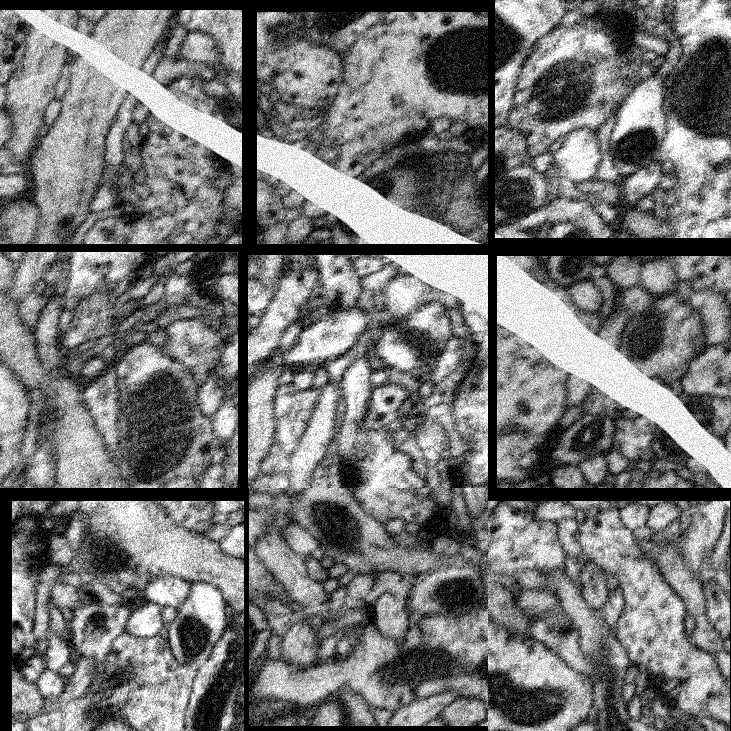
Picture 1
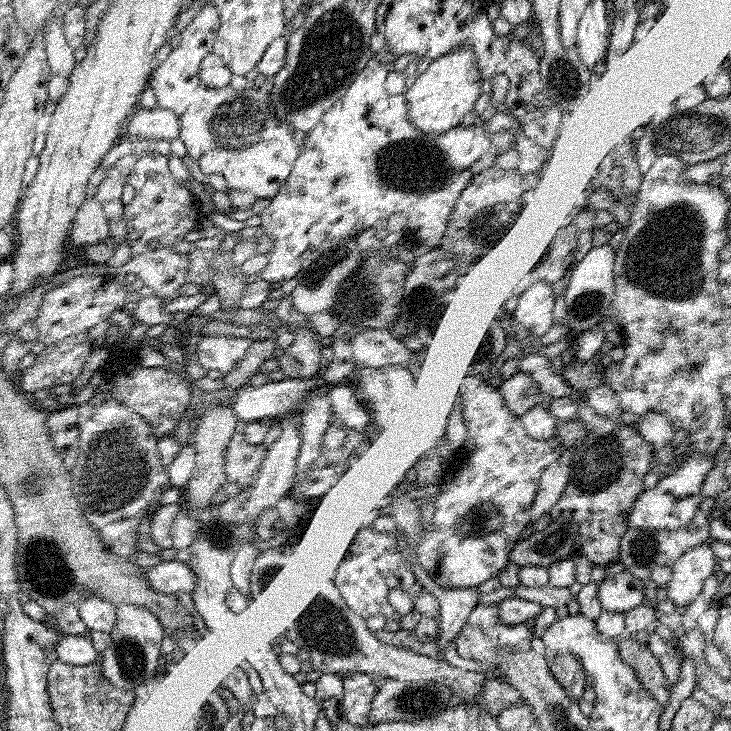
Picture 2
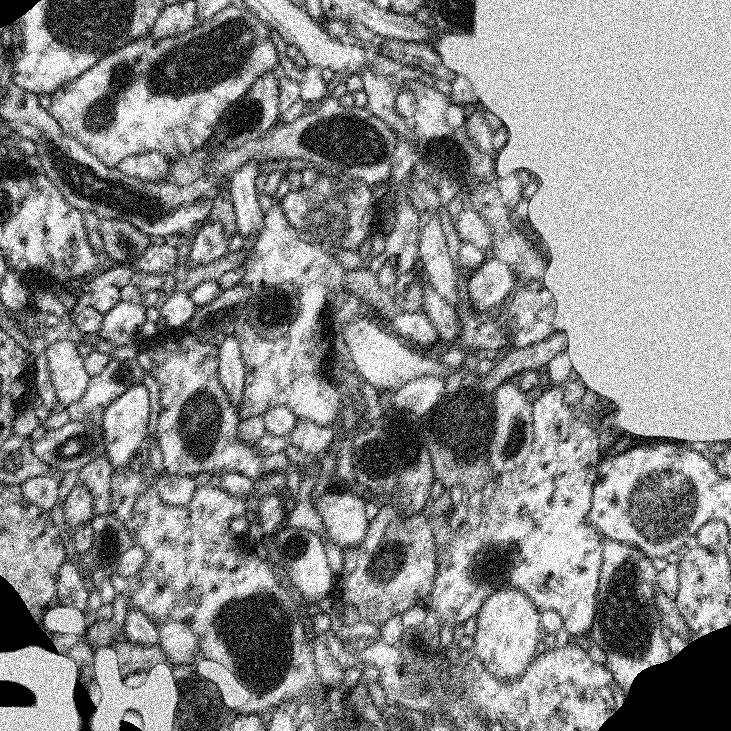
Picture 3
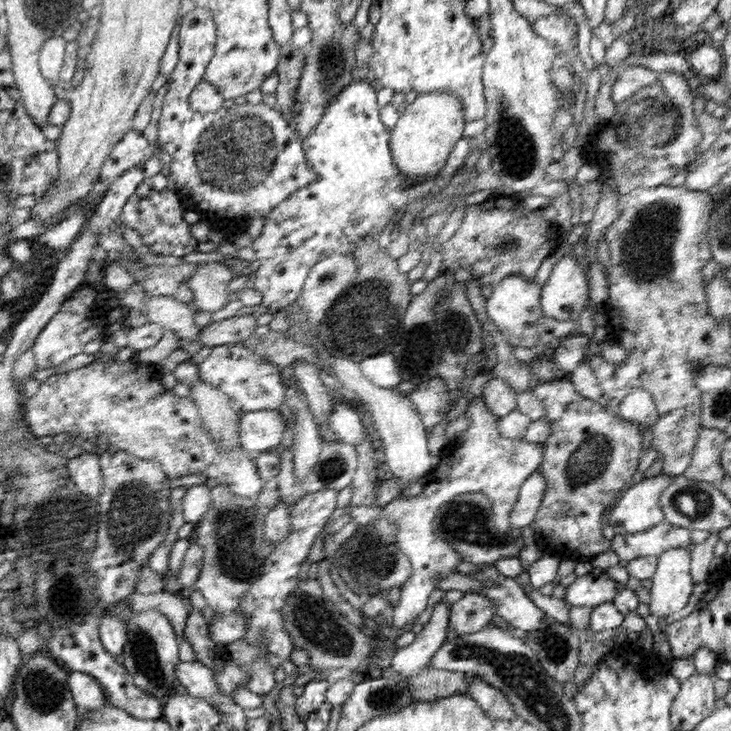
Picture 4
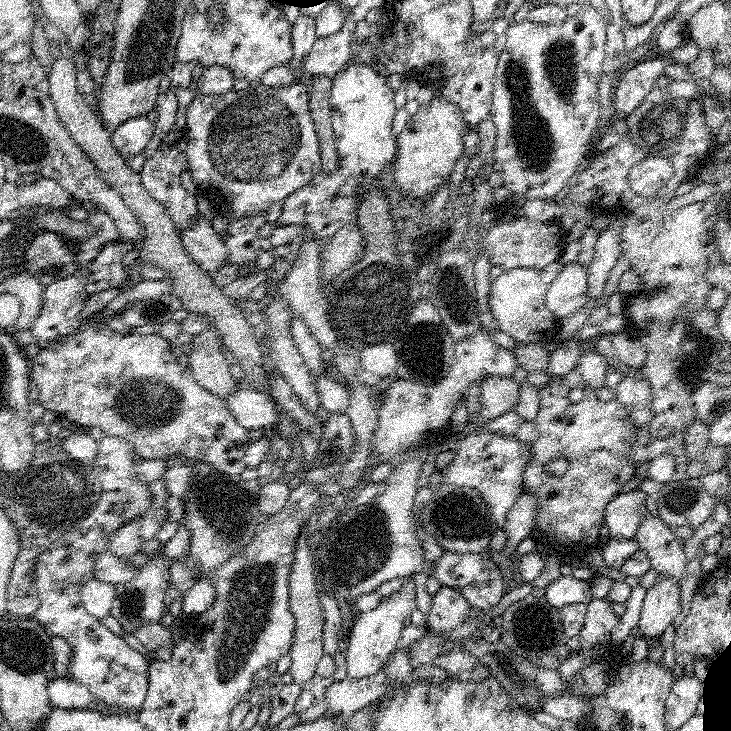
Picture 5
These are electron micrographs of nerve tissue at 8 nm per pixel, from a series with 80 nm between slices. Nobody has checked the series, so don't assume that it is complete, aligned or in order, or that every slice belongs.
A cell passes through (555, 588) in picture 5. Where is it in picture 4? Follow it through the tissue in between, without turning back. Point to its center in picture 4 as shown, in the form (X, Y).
(596, 587)

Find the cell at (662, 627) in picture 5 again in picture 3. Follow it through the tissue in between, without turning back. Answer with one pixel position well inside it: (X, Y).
(68, 376)

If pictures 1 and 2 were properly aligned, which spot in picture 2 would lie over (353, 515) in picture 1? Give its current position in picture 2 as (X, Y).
(331, 610)

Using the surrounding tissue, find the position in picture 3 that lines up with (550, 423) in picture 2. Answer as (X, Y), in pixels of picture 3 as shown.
(266, 431)

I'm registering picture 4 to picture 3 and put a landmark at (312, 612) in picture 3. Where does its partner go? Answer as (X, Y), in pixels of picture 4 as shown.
(589, 241)

